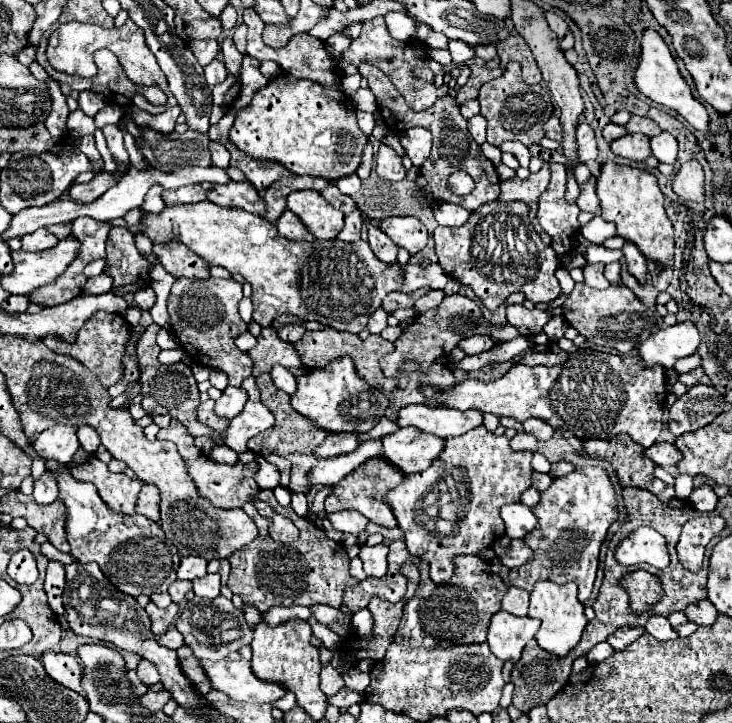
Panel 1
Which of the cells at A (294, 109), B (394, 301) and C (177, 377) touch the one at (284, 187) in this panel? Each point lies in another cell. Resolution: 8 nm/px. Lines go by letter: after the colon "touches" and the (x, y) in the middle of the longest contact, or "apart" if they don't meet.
A: touches (314, 176)
B: apart
C: apart

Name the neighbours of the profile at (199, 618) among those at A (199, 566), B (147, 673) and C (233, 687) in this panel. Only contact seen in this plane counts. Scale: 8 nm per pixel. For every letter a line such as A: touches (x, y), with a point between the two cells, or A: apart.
A: apart
B: apart
C: touches (213, 660)

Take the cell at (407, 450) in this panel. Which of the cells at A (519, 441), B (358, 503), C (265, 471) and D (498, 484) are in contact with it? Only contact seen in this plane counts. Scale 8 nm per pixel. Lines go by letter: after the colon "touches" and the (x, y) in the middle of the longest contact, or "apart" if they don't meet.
A: apart
B: touches (392, 464)
C: apart
D: touches (431, 463)

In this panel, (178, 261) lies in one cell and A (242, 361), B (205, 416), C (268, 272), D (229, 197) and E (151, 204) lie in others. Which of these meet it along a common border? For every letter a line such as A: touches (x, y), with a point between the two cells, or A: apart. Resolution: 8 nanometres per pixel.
A: touches (193, 278)
B: apart
C: touches (188, 248)
D: apart
E: apart

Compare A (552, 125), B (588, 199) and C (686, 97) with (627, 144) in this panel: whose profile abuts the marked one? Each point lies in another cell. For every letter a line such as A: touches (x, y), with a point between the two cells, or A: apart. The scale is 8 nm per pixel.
A: apart
B: apart
C: apart

